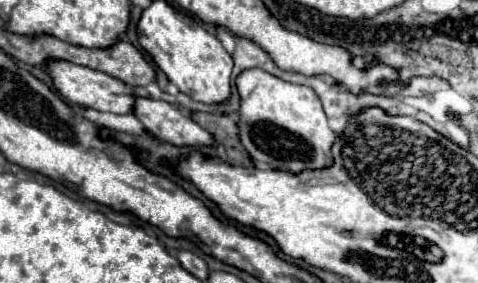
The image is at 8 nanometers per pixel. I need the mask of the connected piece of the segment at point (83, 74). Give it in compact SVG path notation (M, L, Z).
M52 61L48 63L48 73L54 79L54 87L64 95L64 99L72 105L80 107L90 107L96 111L106 111L106 113L116 113L116 115L130 115L134 113L136 99L140 97L150 97L150 93L144 87L130 87L122 83L116 77L110 77L102 71L94 71L82 65L74 65L68 61Z

